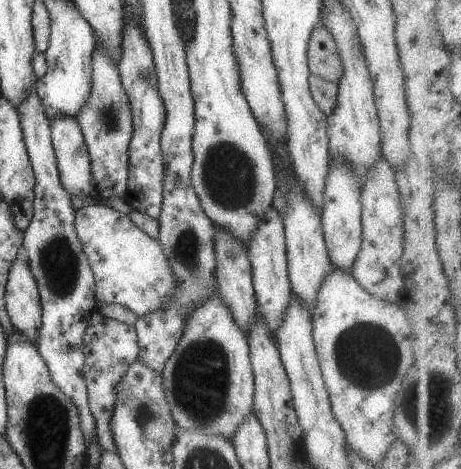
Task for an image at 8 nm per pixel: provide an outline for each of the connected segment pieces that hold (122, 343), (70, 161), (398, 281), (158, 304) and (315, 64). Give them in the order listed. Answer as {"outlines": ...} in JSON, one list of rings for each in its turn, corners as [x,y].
{"outlines":[[[[96,311],[91,313],[89,325],[83,334],[82,352],[84,366],[82,376],[88,395],[88,406],[95,420],[94,434],[102,451],[115,451],[108,421],[114,406],[114,386],[123,377],[126,369],[137,359],[138,343],[133,325],[122,324],[103,316]]],[[[58,115],[49,121],[49,125],[63,189],[70,196],[93,195],[88,155],[75,118],[70,115]]],[[[381,157],[365,174],[365,182],[360,187],[361,242],[351,264],[351,276],[357,284],[371,296],[385,302],[396,302],[402,287],[400,256],[402,253],[402,205],[395,182],[394,169]]],[[[101,205],[76,210],[74,232],[92,271],[96,301],[126,307],[138,318],[163,309],[167,296],[175,292],[175,278],[158,240],[141,232],[127,216]]],[[[318,24],[312,30],[307,42],[307,66],[311,75],[327,82],[339,82],[343,68],[337,56],[335,40],[329,30]]]]}

